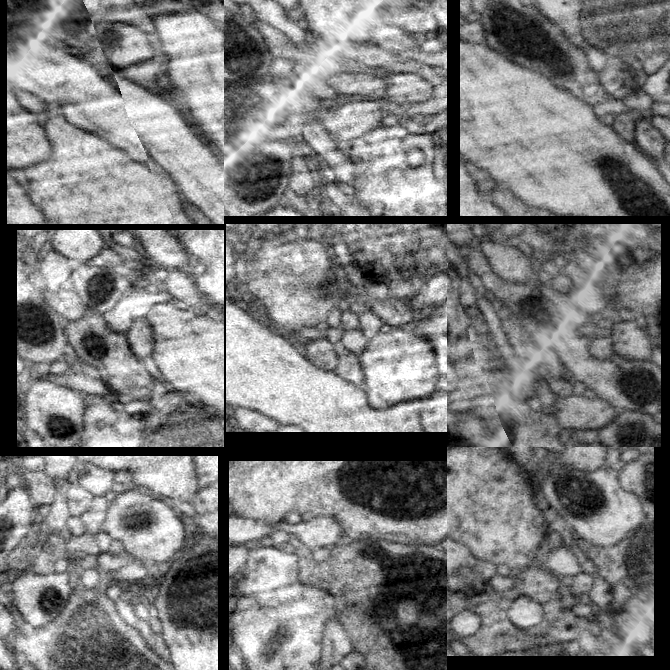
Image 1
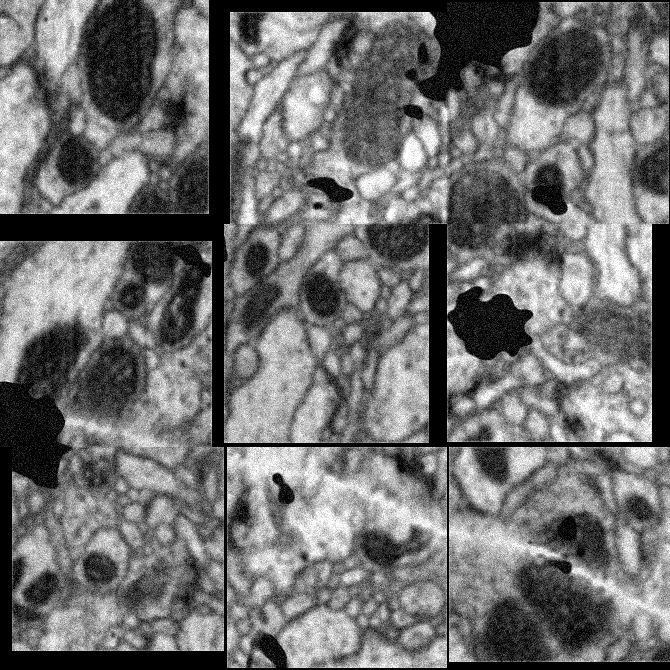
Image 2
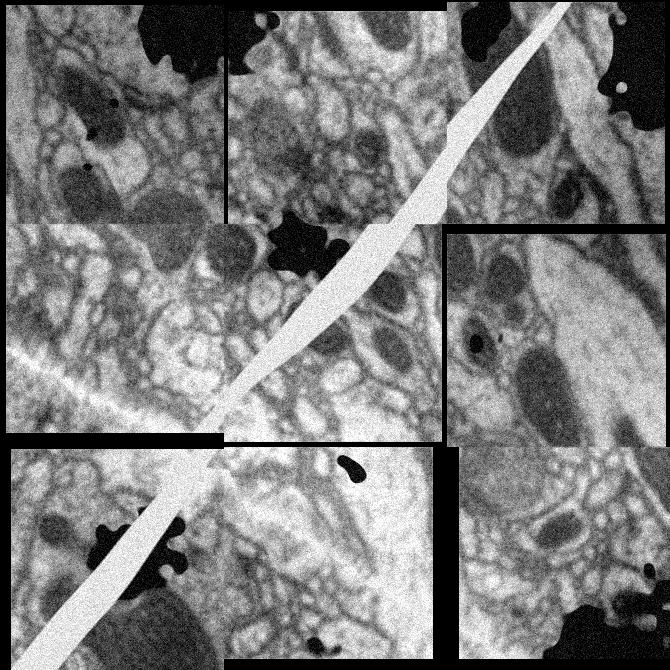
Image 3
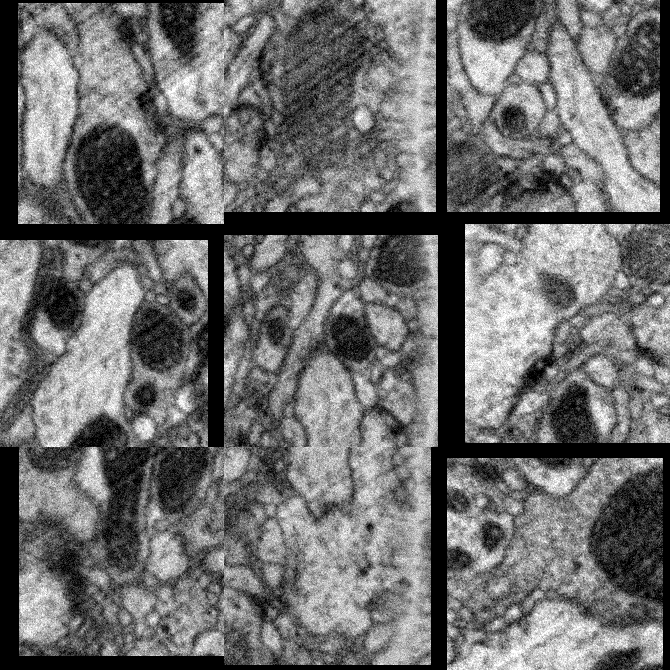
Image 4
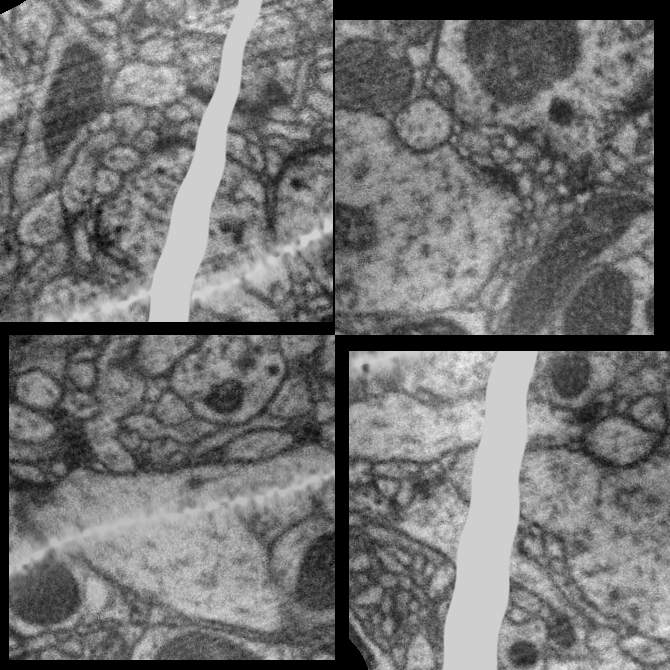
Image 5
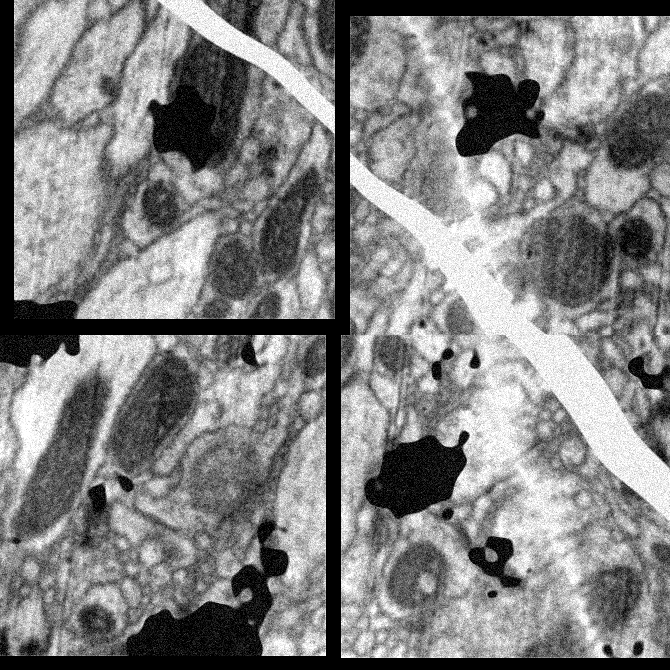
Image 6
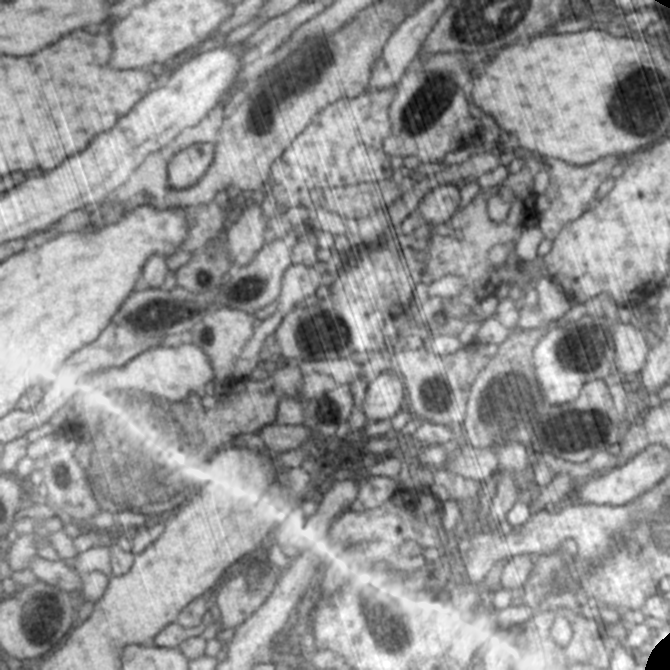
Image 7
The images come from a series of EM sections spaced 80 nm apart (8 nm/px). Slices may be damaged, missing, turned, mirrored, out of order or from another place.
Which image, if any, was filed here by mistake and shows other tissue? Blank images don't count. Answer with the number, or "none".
5

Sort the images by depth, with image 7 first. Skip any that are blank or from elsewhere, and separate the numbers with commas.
7, 1, 3, 6, 2, 4

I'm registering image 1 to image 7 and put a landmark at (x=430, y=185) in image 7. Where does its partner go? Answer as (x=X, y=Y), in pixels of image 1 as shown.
(x=486, y=265)

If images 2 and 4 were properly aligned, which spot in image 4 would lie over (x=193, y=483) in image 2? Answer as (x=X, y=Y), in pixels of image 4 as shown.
(x=240, y=566)

